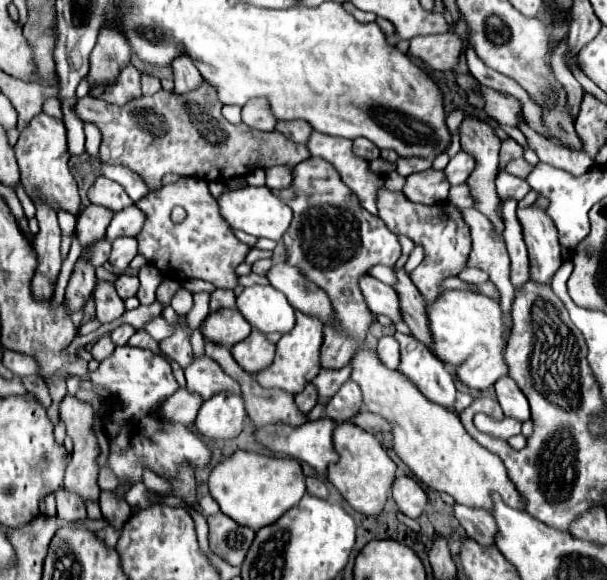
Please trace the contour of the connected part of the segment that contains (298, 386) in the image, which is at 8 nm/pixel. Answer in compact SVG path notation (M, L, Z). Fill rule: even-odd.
M297 311L297 325L291 333L283 335L279 339L279 343L275 345L275 359L273 363L257 373L257 381L263 387L277 387L277 389L285 389L289 393L299 393L309 381L313 381L317 377L317 373L321 371L321 361L319 361L319 349L323 343L323 321L319 317L307 315Z

